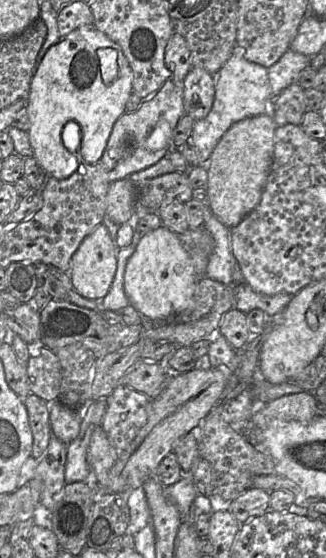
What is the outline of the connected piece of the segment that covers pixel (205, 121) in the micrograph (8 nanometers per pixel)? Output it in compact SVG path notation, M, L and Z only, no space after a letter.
M234 49L232 56L217 73L215 96L211 110L203 119L194 122L192 140L200 165L207 165L211 153L223 134L236 122L270 111L268 69L248 61L242 50Z

